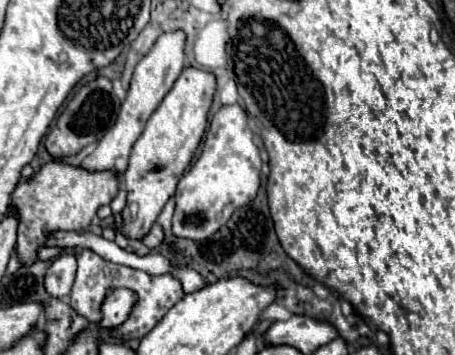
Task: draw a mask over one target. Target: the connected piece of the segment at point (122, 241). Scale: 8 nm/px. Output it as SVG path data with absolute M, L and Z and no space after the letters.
M117 231L115 243L117 243L121 249L125 249L125 251L129 251L129 253L135 253L135 255L139 255L139 257L145 257L145 255L151 253L151 249L149 249L147 245L143 245L141 241L135 241L135 239L127 239L127 237L123 237L119 231Z

